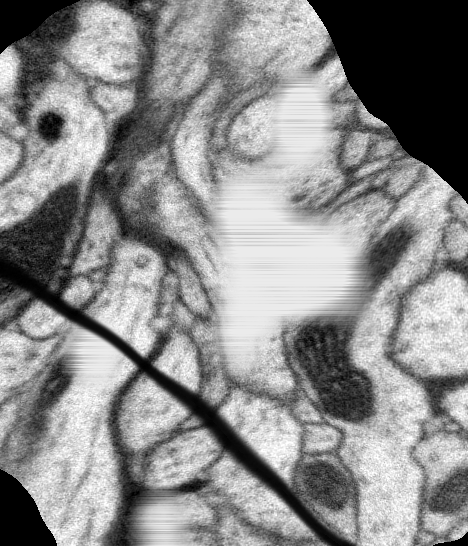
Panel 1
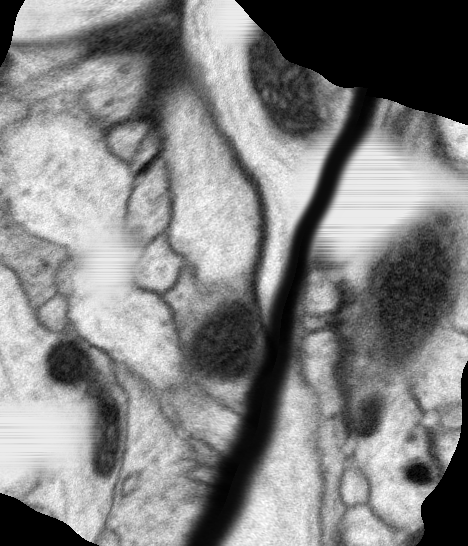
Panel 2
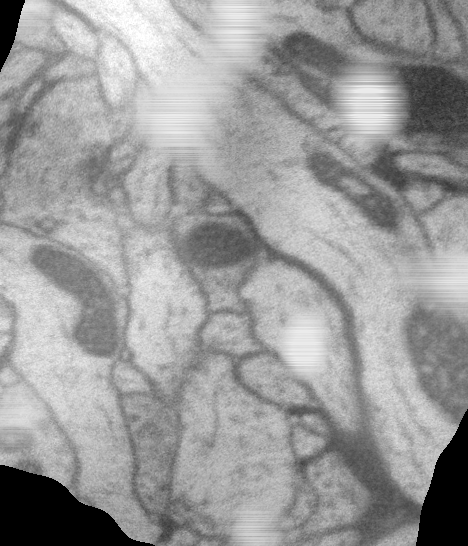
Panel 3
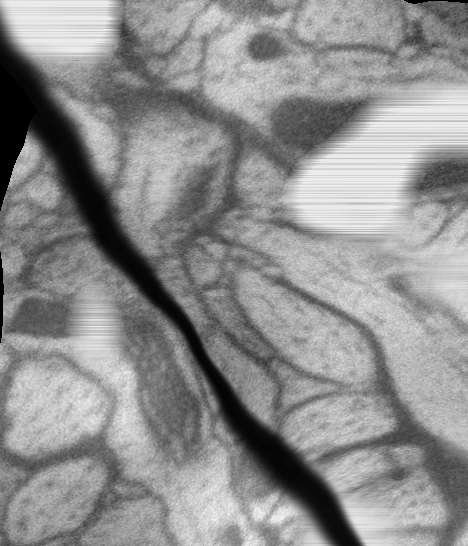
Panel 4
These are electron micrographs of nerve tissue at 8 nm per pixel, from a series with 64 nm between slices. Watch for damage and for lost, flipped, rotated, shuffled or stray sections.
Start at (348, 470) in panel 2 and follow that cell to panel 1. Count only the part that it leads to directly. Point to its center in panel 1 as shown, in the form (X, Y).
(106, 98)

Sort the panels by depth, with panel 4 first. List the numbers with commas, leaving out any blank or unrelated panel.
4, 1, 3, 2

